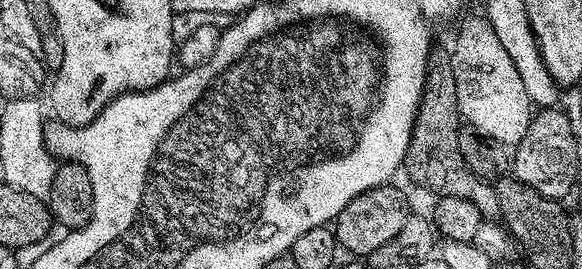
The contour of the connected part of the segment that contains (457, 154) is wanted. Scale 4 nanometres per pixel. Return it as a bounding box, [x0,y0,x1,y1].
[406,50,500,220]

